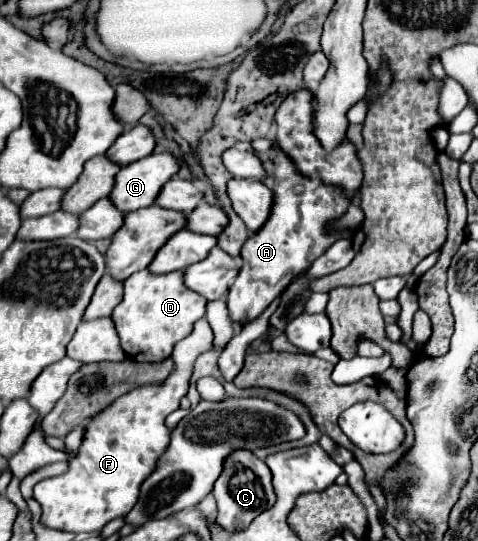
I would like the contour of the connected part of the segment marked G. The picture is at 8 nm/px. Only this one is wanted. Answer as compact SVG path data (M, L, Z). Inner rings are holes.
M155 152L127 164L115 176L115 190L109 198L117 210L135 212L155 202L163 184L179 170L179 162L169 152Z

